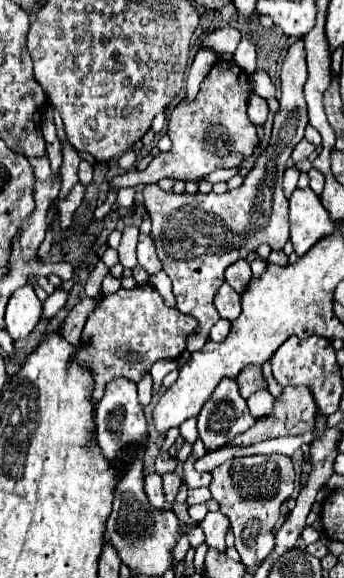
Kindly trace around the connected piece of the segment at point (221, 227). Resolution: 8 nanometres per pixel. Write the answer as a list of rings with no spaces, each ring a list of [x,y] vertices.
[[[298,40],[290,46],[284,58],[280,74],[282,98],[280,110],[274,116],[270,142],[258,156],[252,170],[244,176],[244,182],[238,190],[228,190],[224,194],[174,194],[160,190],[156,184],[144,186],[144,206],[152,220],[152,240],[156,244],[162,270],[172,280],[176,308],[200,322],[198,336],[190,336],[188,340],[190,352],[206,344],[210,328],[220,320],[220,314],[214,306],[214,296],[216,290],[226,282],[226,268],[236,260],[244,260],[260,244],[268,244],[272,250],[282,250],[290,240],[288,200],[282,192],[282,174],[286,170],[286,160],[296,144],[304,138],[304,128],[308,126],[306,102],[302,94],[306,78],[308,70],[304,42]]]

